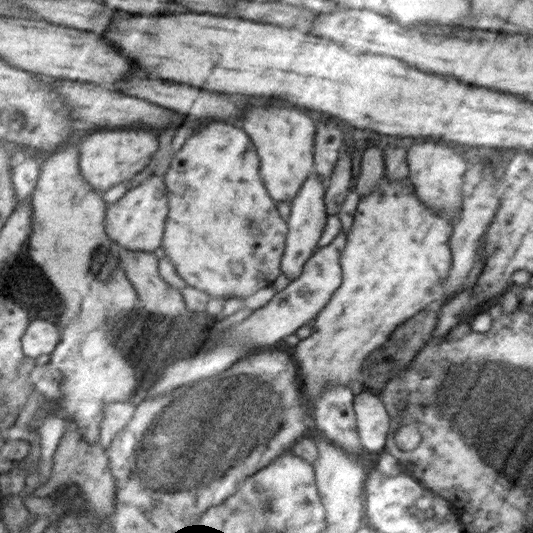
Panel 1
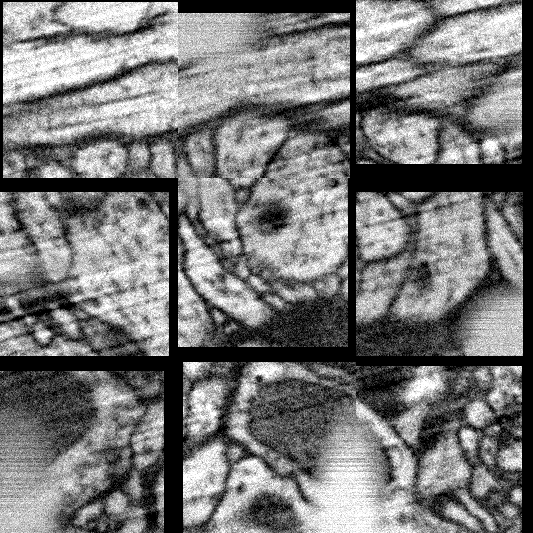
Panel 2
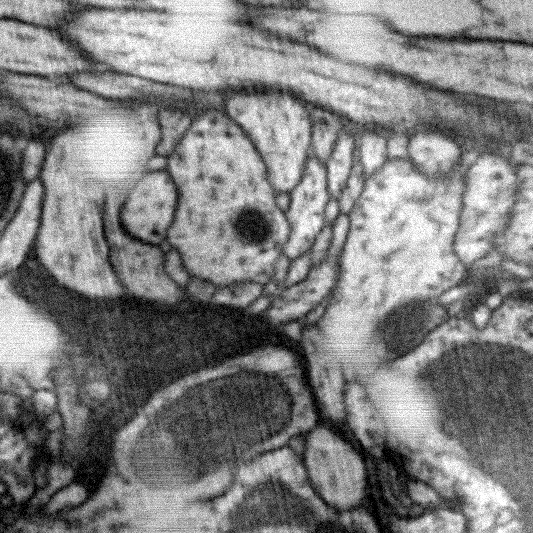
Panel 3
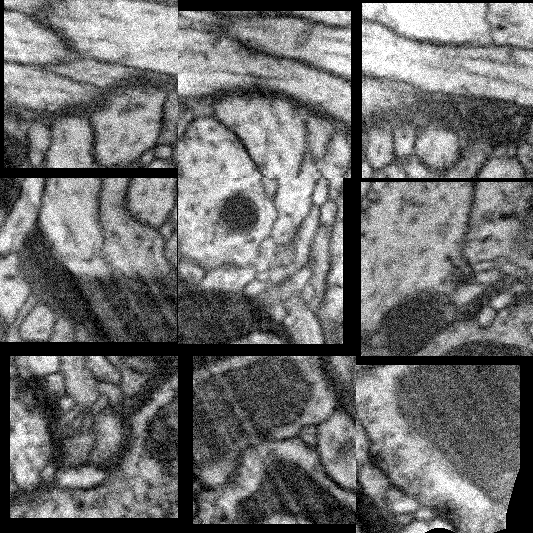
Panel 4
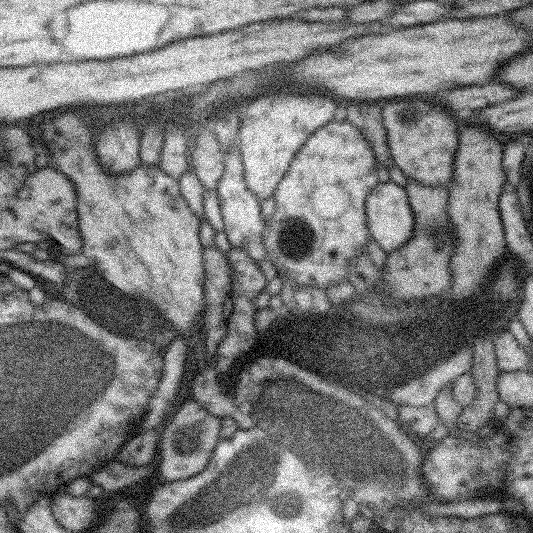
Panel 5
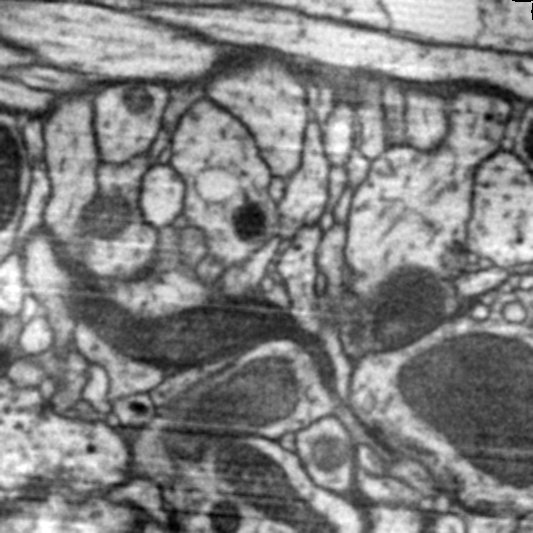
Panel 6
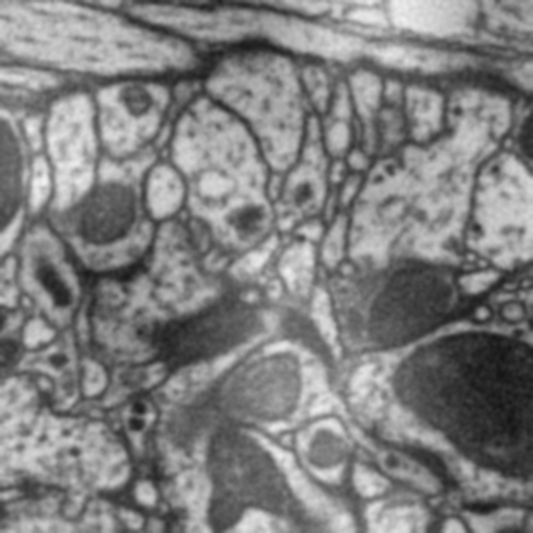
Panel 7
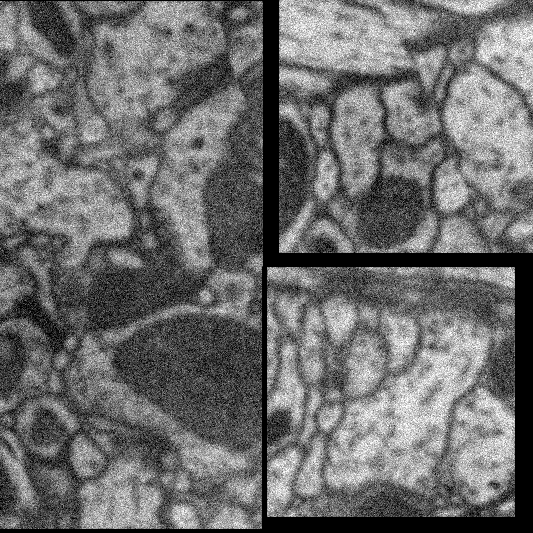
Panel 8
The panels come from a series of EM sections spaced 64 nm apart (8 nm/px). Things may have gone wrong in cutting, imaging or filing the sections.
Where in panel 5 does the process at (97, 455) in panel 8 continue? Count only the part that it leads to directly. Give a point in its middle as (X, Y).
(112, 478)

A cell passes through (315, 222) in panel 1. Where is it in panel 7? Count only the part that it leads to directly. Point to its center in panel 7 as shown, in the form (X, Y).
(306, 188)

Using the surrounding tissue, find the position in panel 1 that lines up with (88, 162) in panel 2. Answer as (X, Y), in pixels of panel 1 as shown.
(447, 160)

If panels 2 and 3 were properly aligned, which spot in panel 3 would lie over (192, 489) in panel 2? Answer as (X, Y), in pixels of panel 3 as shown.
(345, 483)

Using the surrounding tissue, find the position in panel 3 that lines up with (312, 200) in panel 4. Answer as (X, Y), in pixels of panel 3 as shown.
(324, 212)

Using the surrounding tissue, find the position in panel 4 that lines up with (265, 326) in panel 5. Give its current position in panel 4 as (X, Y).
(270, 298)

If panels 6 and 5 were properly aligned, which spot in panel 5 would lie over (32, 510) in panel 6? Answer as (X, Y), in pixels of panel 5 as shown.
(515, 526)

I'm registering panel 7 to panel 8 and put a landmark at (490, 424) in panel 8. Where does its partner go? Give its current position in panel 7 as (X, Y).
(515, 189)

